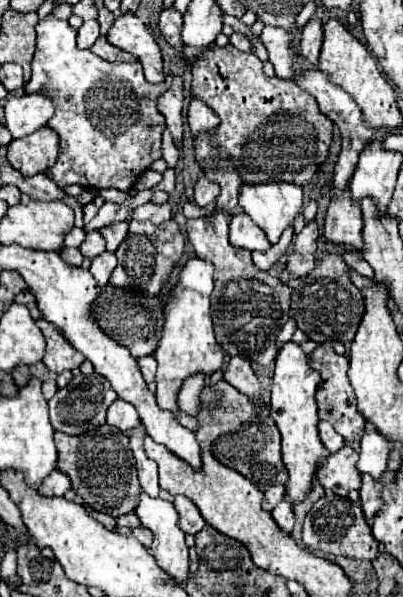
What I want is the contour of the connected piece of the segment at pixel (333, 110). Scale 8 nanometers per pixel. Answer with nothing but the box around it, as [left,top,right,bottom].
[296,55,374,189]

